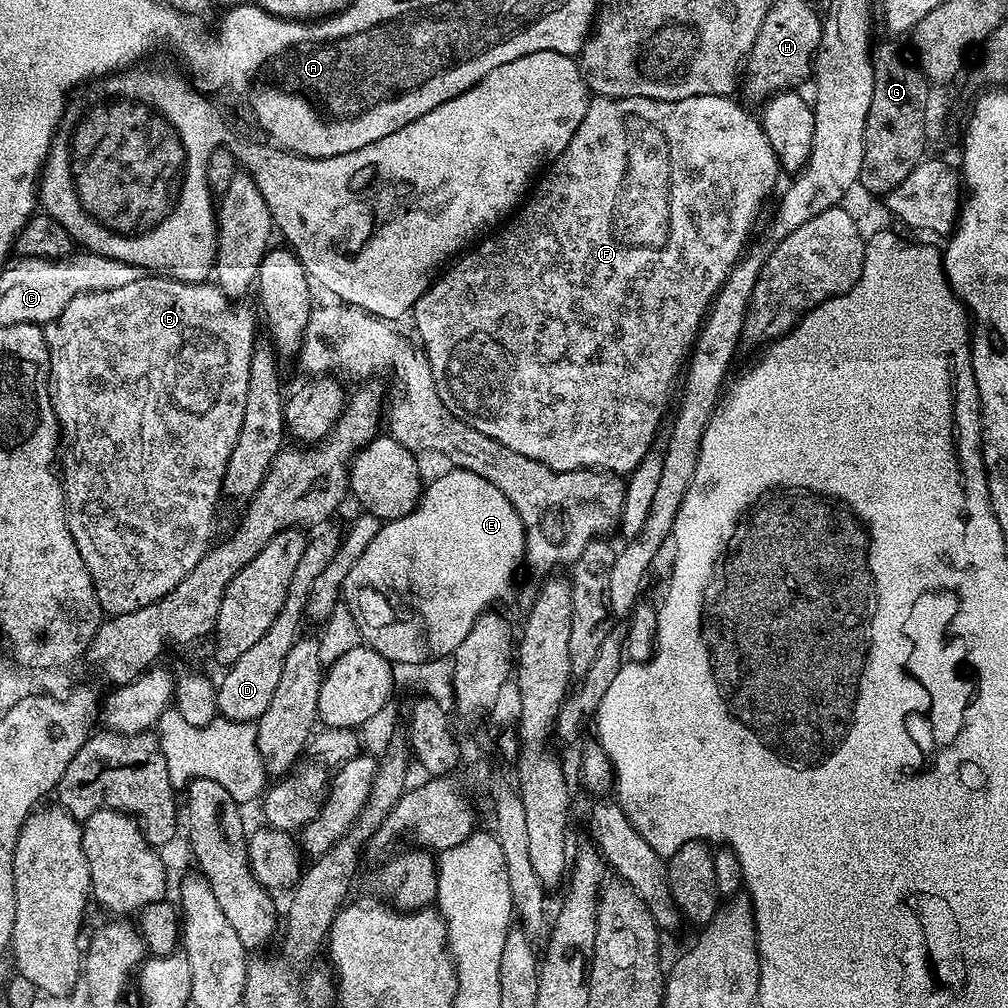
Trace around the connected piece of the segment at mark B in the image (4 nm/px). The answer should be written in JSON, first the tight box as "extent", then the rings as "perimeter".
{"extent":[43,274,258,616],"perimeter":[[[146,274],[138,278],[138,282],[129,282],[118,290],[78,294],[78,298],[74,298],[74,302],[70,302],[70,306],[58,314],[58,318],[43,325],[48,343],[48,393],[54,414],[60,421],[62,437],[64,509],[68,512],[70,534],[74,534],[78,554],[82,554],[82,562],[86,562],[86,570],[90,570],[100,611],[108,616],[121,616],[142,606],[150,606],[170,594],[170,590],[174,590],[174,586],[178,586],[178,582],[182,582],[182,578],[186,578],[186,574],[198,566],[213,543],[212,523],[216,520],[216,503],[222,500],[226,466],[234,450],[234,442],[238,442],[238,434],[242,430],[246,386],[250,386],[252,345],[258,339],[257,313],[252,313],[244,302],[237,303],[240,304],[237,308],[232,304],[235,303],[215,283],[187,284],[163,274]]]}

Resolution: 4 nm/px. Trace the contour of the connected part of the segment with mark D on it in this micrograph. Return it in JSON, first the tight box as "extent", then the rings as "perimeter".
{"extent":[216,532,340,722],"perimeter":[[[332,532],[313,535],[309,539],[306,549],[302,552],[301,561],[294,570],[294,576],[290,578],[286,601],[282,610],[278,610],[278,618],[270,622],[270,630],[266,630],[266,634],[262,634],[262,638],[258,638],[258,642],[254,642],[254,646],[246,650],[246,654],[227,665],[228,673],[218,680],[216,707],[221,717],[242,722],[256,721],[265,712],[266,706],[270,706],[270,698],[274,698],[274,689],[278,686],[286,655],[299,637],[300,622],[303,622],[306,614],[305,606],[309,600],[310,589],[330,559],[334,558],[340,541],[339,535]]]}

